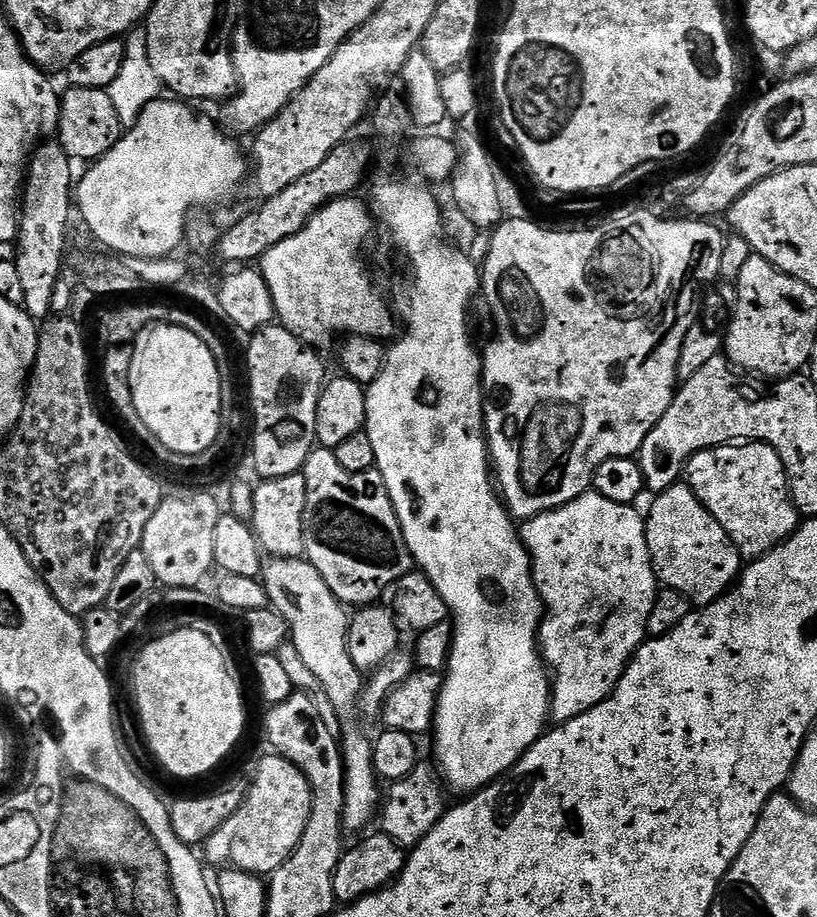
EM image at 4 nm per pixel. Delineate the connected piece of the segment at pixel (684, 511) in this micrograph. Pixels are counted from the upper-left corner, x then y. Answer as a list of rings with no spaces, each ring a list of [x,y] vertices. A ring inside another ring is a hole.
[[[677,482],[653,500],[644,529],[657,581],[665,588],[678,590],[696,606],[719,600],[737,583],[742,571],[742,557],[734,542],[687,483]]]

